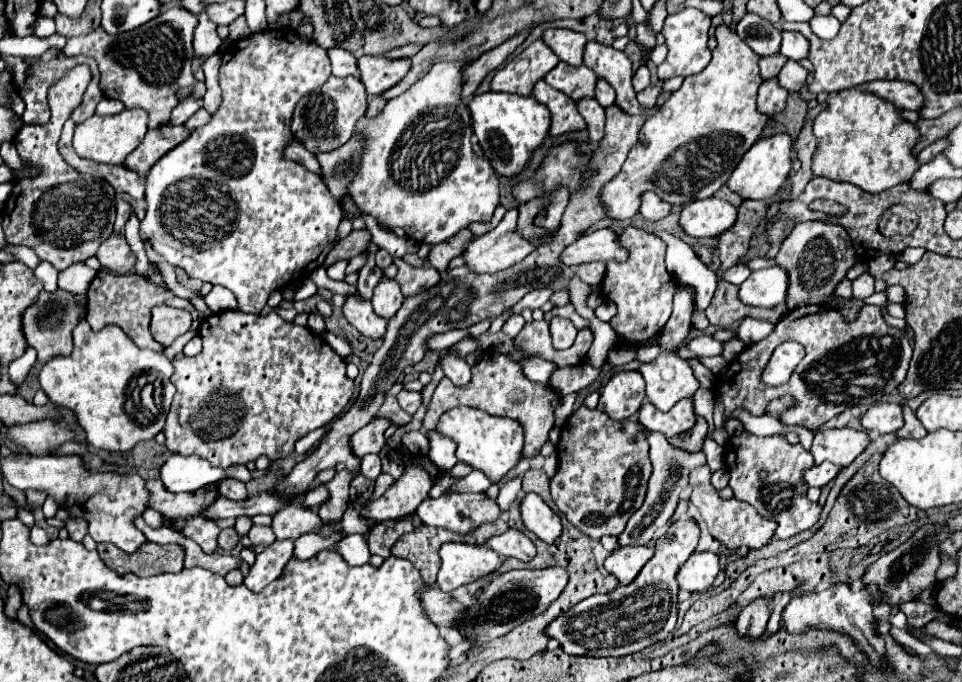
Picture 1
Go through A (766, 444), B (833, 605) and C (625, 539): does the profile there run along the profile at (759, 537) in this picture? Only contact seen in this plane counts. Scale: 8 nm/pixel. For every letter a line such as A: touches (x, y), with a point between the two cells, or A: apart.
A: touches (758, 513)
B: apart
C: touches (691, 472)

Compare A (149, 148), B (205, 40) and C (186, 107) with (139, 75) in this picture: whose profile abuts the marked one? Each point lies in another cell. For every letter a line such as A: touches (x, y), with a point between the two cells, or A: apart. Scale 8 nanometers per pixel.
A: touches (158, 127)
B: touches (192, 37)
C: touches (172, 110)

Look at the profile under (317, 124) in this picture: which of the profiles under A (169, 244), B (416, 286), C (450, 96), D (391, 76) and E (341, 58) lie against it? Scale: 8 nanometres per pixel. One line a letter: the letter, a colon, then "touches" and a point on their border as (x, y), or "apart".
A: touches (297, 103)
B: apart
C: touches (355, 124)
D: touches (363, 85)
E: touches (344, 77)

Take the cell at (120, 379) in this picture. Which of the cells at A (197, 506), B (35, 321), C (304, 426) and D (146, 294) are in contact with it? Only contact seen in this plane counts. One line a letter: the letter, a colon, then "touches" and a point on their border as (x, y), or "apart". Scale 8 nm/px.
A: apart
B: touches (72, 343)
C: touches (173, 395)
D: touches (123, 331)

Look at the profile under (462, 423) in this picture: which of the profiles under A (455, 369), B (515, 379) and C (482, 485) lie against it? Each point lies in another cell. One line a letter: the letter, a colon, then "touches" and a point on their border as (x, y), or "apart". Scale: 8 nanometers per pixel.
A: apart
B: touches (490, 414)
C: touches (484, 474)

